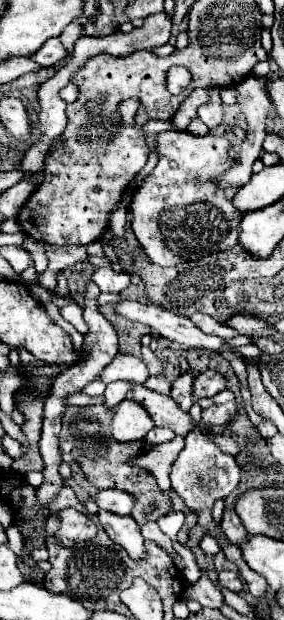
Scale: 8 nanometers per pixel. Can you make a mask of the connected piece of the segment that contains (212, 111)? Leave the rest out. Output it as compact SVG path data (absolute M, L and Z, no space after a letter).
M209 88L209 92L211 92L211 102L199 108L199 118L213 130L223 122L223 102L219 98L217 88Z

